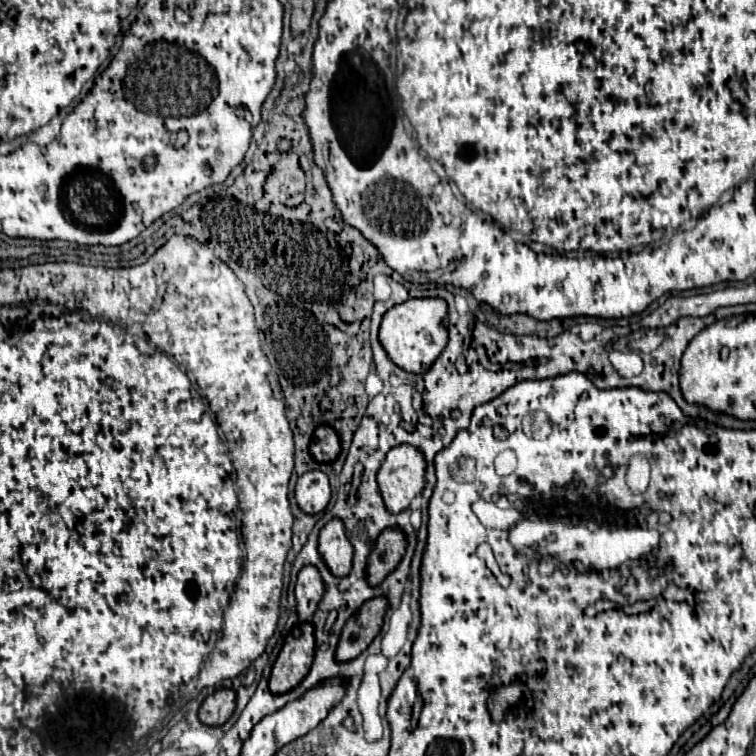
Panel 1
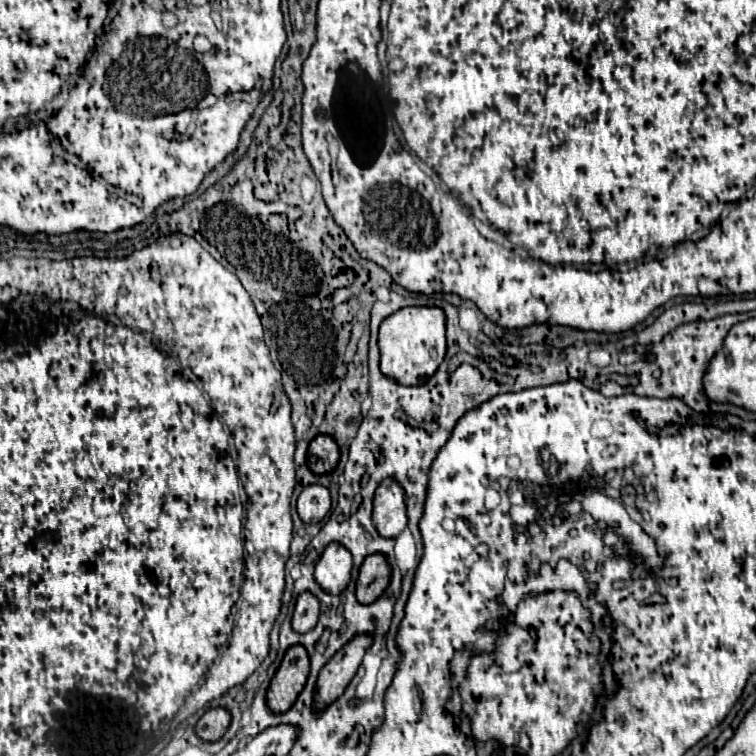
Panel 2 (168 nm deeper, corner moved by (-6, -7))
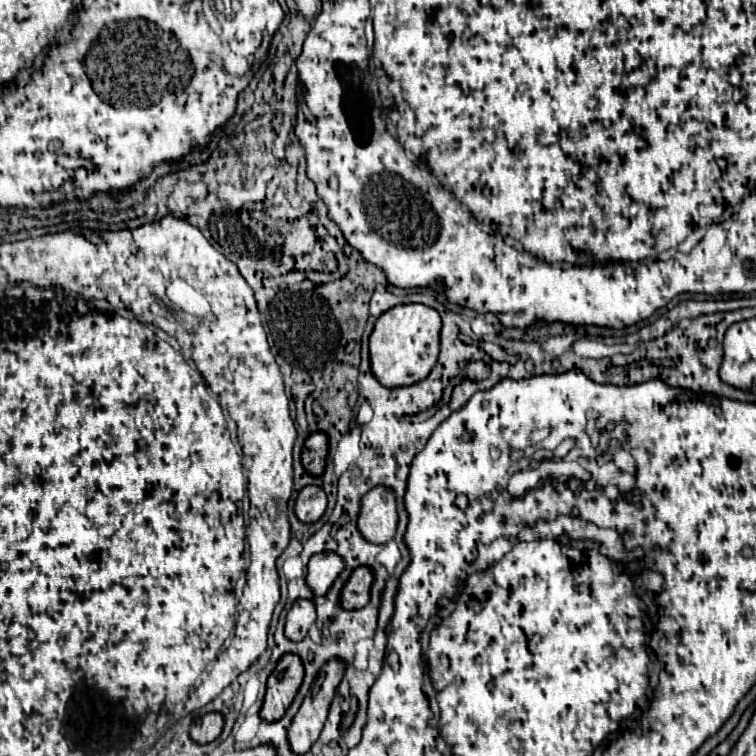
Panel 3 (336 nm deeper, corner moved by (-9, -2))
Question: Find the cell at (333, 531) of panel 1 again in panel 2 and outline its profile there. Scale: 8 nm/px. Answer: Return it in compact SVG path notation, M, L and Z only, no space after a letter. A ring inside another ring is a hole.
M330 542L316 564L314 576L326 592L340 594L350 582L350 572L352 572L350 550L338 542Z

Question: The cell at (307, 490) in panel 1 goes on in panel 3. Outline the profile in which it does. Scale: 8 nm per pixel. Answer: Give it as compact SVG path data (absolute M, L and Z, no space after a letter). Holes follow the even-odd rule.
M307 485L299 491L295 499L295 515L303 523L315 523L321 519L327 507L327 497L321 487Z

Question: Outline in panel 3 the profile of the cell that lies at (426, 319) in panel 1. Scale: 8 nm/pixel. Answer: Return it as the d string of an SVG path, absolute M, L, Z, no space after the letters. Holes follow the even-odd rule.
M409 303L409 305L395 305L385 311L369 335L369 361L371 373L383 387L407 387L417 381L423 381L433 365L437 363L439 355L439 329L441 317L435 309Z

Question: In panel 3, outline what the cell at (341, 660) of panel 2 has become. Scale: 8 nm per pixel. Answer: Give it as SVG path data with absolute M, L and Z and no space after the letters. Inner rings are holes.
M337 659L321 667L315 683L311 685L311 691L303 699L287 731L287 741L293 753L297 755L307 753L315 743L315 739L319 737L323 723L327 719L331 699L335 695L335 687L341 683L343 671L345 671L345 665L339 663Z

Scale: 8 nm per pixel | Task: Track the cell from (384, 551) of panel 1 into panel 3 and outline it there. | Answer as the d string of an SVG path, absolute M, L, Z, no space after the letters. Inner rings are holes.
M359 567L351 573L349 581L341 589L341 607L343 609L359 609L369 603L369 589L373 583L373 573L367 567Z

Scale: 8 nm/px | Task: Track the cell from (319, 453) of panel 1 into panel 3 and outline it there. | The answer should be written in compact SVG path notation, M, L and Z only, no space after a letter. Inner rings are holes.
M311 433L301 451L301 463L309 475L323 475L325 459L327 459L327 435L325 433Z

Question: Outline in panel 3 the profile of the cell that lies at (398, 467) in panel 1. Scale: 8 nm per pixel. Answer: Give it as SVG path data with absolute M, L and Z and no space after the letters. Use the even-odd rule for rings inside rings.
M375 487L363 495L357 527L369 543L383 545L393 539L397 529L397 505L391 489Z

